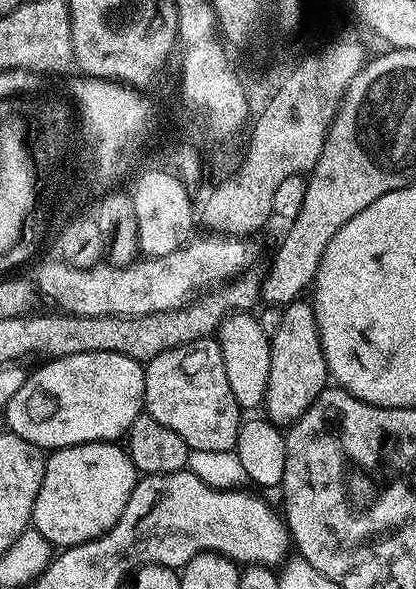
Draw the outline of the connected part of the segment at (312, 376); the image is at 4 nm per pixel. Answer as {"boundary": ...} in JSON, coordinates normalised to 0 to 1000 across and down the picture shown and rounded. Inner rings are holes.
{"boundary":[[[709,511],[678,521],[673,553],[663,565],[649,570],[649,604],[654,620],[644,620],[644,660],[635,686],[637,710],[661,722],[695,722],[714,718],[738,694],[769,674],[769,667],[788,655],[788,632],[784,628],[784,608],[769,579],[769,565],[760,552],[752,520],[743,513]]]}

